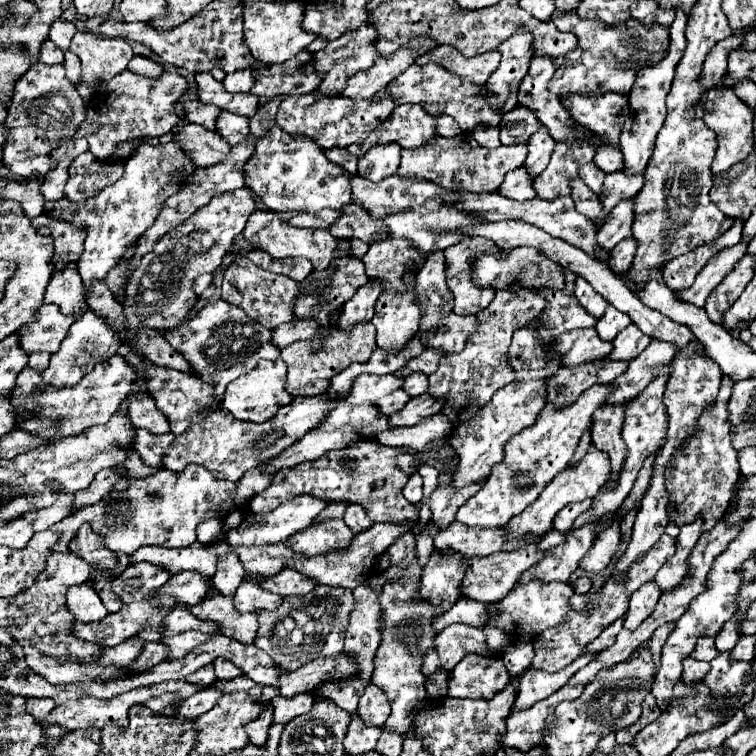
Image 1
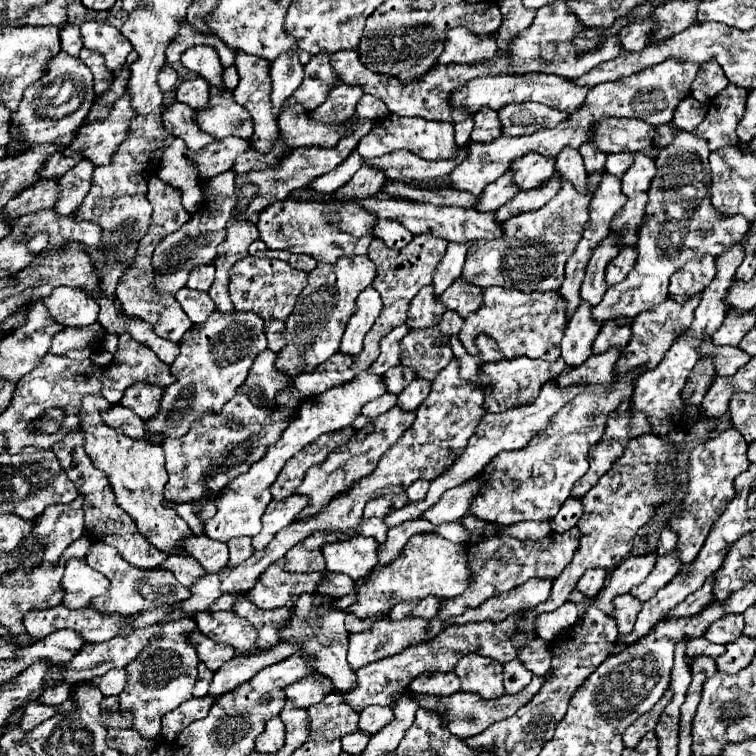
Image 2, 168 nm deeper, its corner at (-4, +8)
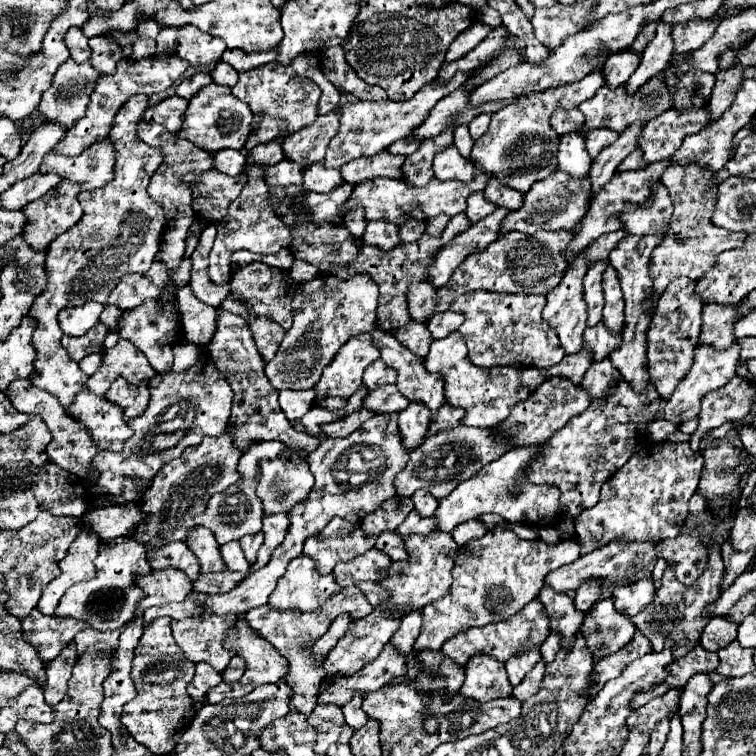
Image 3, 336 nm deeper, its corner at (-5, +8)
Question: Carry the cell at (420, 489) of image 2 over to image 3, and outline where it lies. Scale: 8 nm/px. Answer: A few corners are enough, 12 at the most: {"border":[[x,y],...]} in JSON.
{"border":[[426,490],[414,492],[414,510],[430,516],[438,500]]}

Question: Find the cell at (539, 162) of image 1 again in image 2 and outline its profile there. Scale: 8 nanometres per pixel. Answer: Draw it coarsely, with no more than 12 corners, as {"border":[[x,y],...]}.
{"border":[[531,152],[513,160],[517,188],[537,188],[555,172],[555,160]]}

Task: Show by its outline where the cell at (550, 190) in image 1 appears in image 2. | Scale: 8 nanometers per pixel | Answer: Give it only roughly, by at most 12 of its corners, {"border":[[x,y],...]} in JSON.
{"border":[[555,174],[547,186],[519,192],[495,216],[505,222],[539,210],[561,188]]}

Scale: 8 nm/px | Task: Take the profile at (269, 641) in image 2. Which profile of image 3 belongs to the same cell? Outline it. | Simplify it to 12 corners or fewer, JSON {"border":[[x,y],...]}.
{"border":[[356,586],[314,612],[252,608],[246,620],[288,660],[292,696],[322,680],[312,642],[340,612],[364,618],[374,606]]}

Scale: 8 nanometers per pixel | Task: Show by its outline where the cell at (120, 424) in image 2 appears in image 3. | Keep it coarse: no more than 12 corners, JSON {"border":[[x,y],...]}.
{"border":[[78,394],[68,414],[100,450],[134,432],[118,404]]}

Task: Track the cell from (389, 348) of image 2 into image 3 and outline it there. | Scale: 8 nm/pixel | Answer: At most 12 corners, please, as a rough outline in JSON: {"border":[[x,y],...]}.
{"border":[[374,360],[364,370],[370,390],[396,382],[394,368]]}

